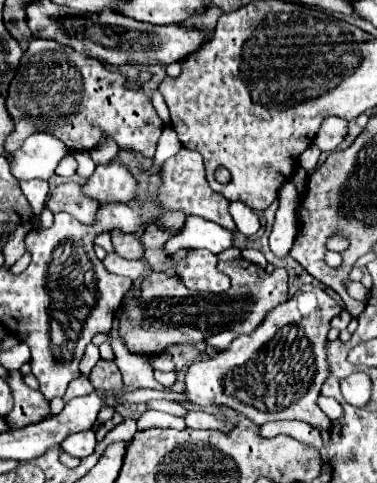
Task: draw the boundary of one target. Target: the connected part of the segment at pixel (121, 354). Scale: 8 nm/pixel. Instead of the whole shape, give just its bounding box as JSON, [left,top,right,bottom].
[108,334,160,390]

